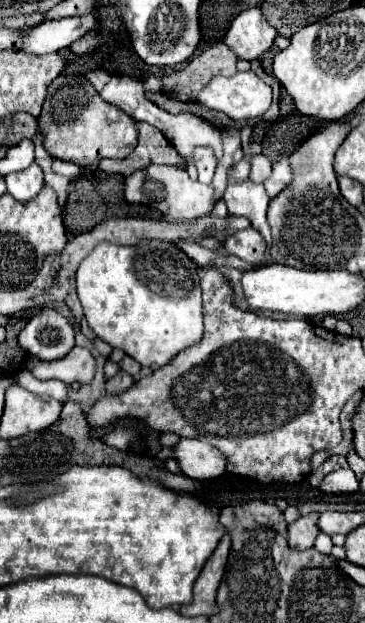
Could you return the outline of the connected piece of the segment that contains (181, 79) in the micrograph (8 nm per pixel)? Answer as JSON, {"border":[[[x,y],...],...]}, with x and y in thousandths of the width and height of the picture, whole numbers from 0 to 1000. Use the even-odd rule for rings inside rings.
{"border":[[[600,67],[518,96],[501,112],[447,122],[447,151],[490,164],[534,164],[534,148],[567,138],[584,122],[638,122],[649,116],[644,103],[644,83]]]}

